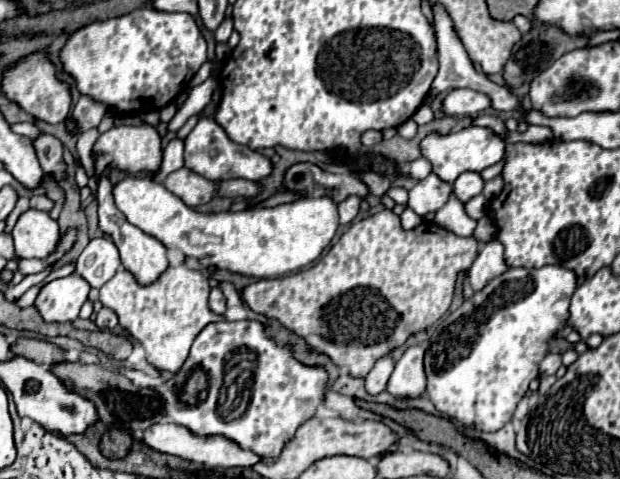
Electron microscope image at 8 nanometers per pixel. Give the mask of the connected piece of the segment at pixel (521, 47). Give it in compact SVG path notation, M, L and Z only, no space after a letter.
M533 22L533 32L521 36L521 40L513 46L513 54L503 70L503 78L505 84L509 88L519 88L521 84L529 82L531 78L535 78L541 70L547 70L547 66L551 66L557 58L561 58L565 52L571 52L575 48L583 48L587 44L587 36L567 36L563 30L555 28L555 26L543 26L543 24L535 24Z

